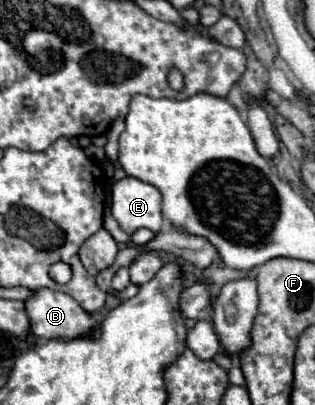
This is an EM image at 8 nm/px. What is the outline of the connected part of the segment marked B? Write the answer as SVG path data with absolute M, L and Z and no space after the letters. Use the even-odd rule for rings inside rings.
M39 288L35 294L25 302L27 314L31 320L31 332L37 338L55 338L55 340L75 340L75 338L99 338L101 326L95 316L85 312L71 296L63 292L53 292L49 288Z

